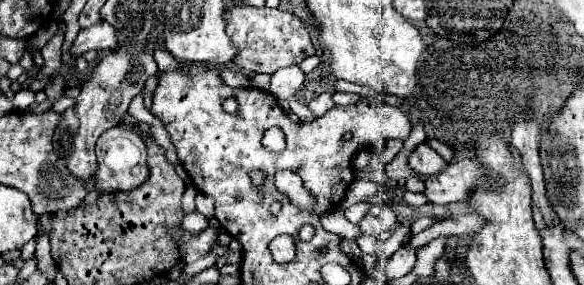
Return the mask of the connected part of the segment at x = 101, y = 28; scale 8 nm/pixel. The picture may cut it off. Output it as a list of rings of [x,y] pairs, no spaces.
[[[99,20],[97,24],[81,30],[71,46],[71,52],[75,56],[81,56],[87,50],[99,50],[99,52],[113,52],[119,48],[119,40],[115,34],[115,28],[105,22]]]

